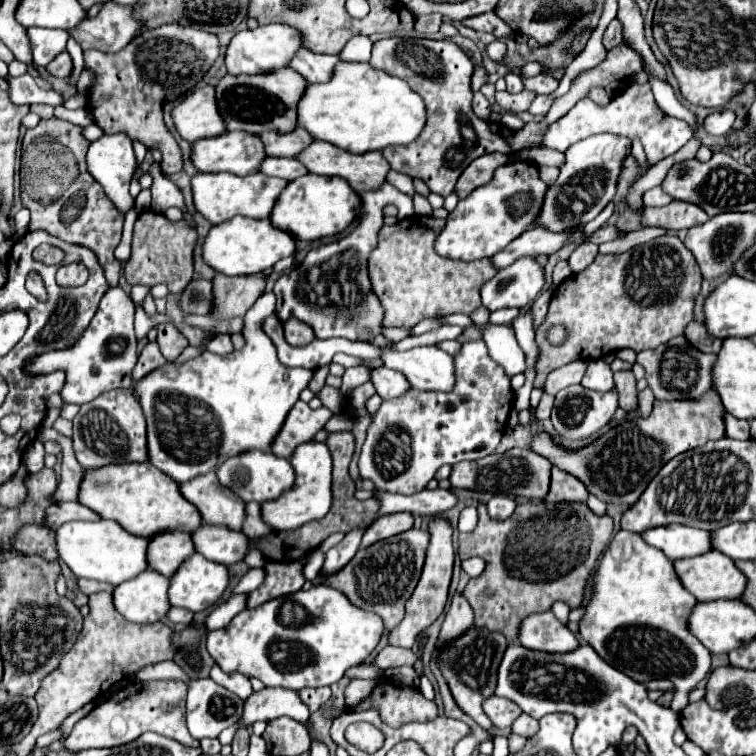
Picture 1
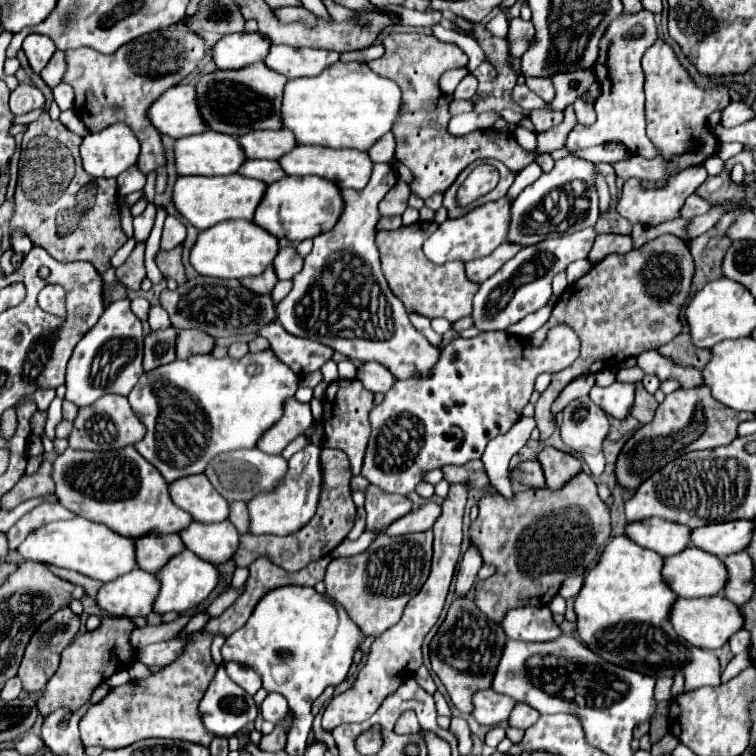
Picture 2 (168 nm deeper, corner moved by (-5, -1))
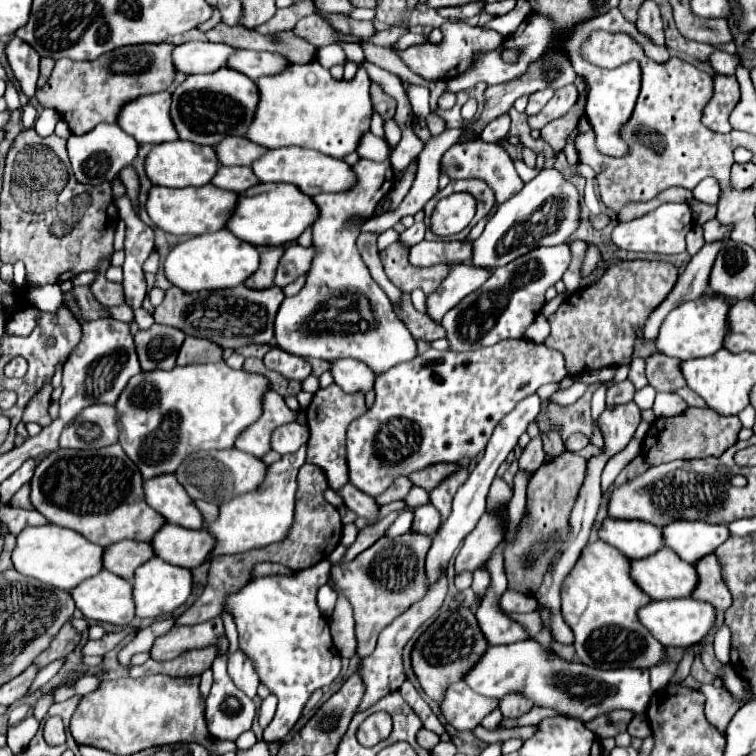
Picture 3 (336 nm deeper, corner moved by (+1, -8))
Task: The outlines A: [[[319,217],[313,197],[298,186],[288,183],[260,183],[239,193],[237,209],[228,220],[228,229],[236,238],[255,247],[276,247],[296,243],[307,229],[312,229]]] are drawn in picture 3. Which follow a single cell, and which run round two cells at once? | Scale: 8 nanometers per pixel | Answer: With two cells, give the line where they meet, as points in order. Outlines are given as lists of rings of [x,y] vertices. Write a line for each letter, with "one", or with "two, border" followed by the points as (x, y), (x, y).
A: one

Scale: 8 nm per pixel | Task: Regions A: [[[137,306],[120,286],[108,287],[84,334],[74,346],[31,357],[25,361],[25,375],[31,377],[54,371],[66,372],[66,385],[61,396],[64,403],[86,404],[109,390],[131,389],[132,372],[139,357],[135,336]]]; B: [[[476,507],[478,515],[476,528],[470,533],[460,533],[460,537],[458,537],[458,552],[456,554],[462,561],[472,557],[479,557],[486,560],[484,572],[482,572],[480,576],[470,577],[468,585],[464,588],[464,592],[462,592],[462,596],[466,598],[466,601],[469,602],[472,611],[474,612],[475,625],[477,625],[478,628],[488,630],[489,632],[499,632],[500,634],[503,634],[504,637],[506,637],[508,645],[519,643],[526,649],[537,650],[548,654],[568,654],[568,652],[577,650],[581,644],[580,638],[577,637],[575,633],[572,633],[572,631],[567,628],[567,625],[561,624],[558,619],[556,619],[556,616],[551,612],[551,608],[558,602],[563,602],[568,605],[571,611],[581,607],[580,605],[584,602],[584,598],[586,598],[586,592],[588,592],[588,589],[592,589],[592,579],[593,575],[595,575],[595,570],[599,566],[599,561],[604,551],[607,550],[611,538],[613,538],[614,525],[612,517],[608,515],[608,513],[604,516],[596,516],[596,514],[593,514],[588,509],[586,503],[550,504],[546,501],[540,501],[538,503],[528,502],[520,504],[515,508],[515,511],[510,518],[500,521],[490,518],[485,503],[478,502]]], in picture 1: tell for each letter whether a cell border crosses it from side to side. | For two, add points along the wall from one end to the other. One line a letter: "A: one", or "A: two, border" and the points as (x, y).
A: one
B: two, border (550, 611), (546, 610), (529, 615), (518, 627), (519, 642)

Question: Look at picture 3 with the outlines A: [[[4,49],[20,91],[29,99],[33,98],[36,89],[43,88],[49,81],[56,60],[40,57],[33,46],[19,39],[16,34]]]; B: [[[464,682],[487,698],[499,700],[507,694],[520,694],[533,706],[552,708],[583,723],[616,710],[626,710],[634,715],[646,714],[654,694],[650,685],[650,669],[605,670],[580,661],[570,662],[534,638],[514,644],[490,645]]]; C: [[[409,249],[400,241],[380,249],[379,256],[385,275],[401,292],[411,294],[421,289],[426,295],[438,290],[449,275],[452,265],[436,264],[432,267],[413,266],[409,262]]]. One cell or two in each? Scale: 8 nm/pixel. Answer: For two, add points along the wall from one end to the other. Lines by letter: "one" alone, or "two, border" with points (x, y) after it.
A: two, border (40, 57), (39, 73), (35, 84), (36, 88)
B: one
C: one

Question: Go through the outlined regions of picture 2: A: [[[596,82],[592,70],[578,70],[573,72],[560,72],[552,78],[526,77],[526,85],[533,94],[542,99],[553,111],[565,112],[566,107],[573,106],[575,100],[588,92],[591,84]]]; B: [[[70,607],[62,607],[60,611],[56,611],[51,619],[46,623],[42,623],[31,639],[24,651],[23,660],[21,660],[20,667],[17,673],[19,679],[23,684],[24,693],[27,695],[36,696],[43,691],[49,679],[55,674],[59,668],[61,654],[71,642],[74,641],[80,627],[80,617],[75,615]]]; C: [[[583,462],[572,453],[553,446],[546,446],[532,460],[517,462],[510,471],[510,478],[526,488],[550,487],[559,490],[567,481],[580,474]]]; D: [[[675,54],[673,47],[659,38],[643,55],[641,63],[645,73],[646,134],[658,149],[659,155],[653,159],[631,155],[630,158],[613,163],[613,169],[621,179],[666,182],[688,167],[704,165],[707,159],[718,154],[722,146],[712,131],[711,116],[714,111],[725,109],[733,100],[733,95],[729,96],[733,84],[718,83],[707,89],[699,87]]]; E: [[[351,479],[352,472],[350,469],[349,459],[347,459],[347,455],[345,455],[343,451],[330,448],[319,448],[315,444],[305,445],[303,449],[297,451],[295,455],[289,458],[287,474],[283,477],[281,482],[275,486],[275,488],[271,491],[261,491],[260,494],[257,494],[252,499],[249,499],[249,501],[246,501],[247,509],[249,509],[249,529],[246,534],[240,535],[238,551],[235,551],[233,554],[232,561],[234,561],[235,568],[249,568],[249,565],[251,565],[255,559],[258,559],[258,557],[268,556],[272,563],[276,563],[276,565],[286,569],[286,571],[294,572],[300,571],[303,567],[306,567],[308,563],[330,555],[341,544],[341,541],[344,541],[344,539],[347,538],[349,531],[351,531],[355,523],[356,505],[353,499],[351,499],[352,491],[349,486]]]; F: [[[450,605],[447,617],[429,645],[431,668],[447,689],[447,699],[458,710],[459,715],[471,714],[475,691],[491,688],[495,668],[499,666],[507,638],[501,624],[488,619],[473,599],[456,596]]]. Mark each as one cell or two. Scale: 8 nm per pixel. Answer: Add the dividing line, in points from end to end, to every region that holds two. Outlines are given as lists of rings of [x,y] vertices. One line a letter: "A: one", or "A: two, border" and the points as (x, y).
A: two, border (552, 78), (554, 96), (547, 105)
B: one
C: two, border (535, 457), (542, 470), (546, 485)
D: one
E: two, border (322, 448), (319, 453), (321, 490), (313, 516), (294, 533), (284, 536), (247, 532)
F: one

